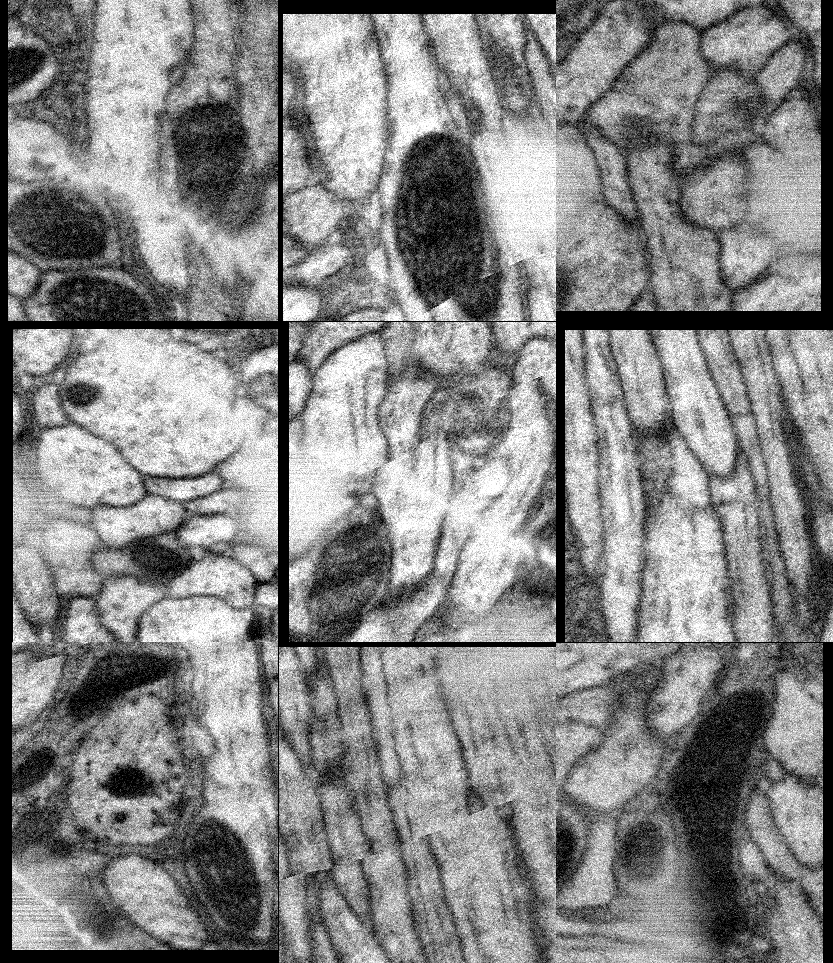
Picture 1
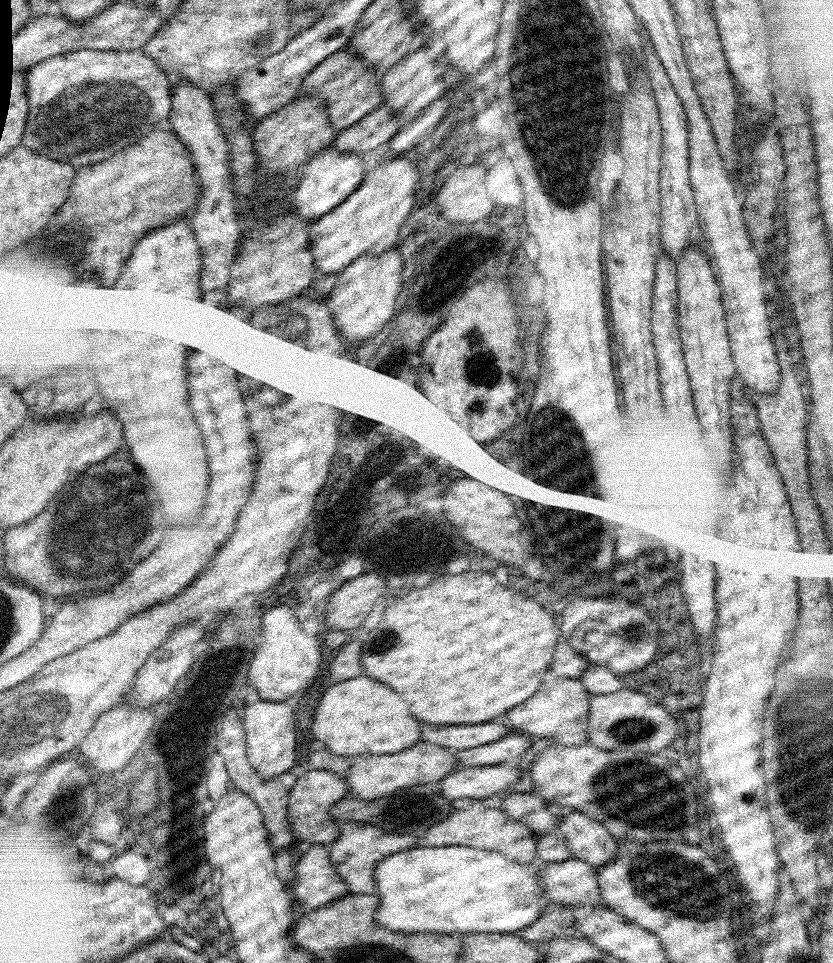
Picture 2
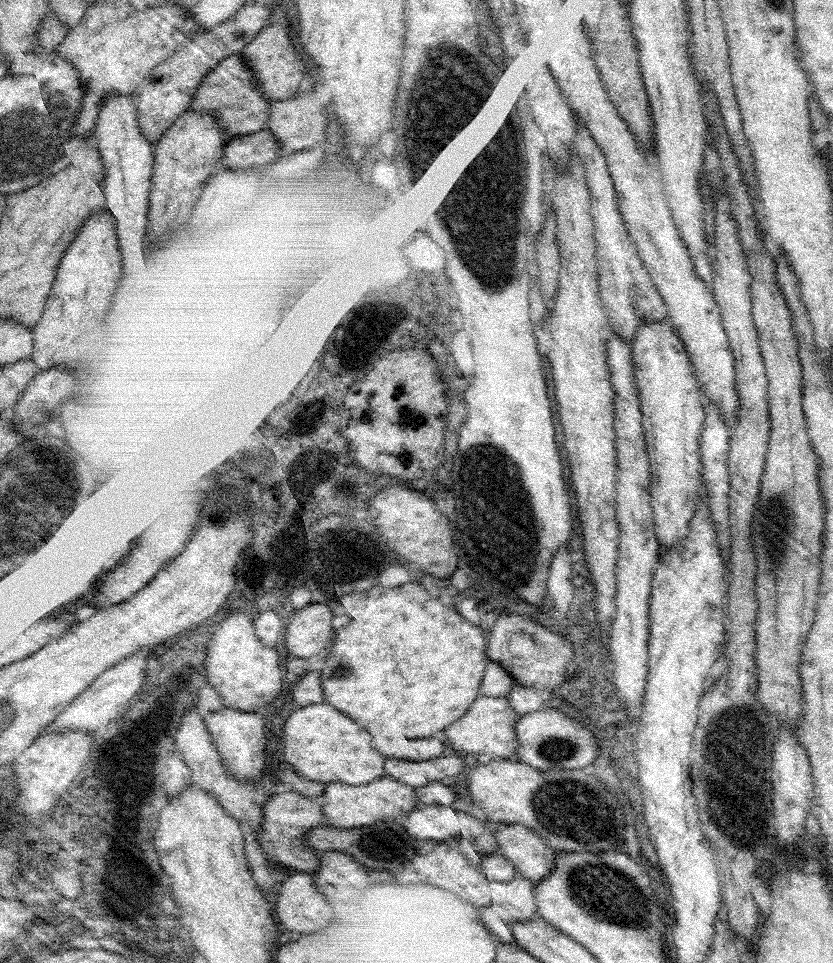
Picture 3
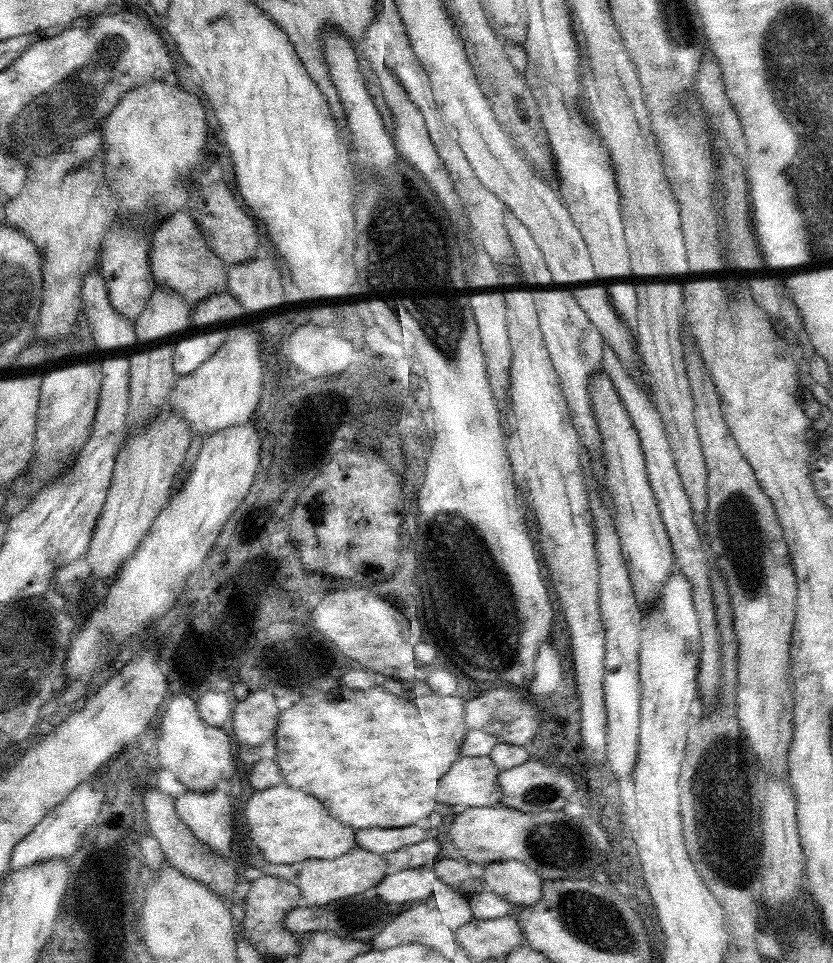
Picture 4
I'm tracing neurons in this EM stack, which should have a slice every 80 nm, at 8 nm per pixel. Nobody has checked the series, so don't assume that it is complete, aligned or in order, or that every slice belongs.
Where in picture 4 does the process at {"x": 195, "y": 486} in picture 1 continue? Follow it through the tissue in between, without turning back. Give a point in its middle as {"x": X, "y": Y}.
{"x": 379, "y": 841}

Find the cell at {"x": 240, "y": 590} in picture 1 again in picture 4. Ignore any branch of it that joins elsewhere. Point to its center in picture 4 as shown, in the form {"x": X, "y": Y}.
{"x": 425, "y": 924}

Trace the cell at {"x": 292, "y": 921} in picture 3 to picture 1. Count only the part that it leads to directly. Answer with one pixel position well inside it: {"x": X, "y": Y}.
{"x": 84, "y": 636}

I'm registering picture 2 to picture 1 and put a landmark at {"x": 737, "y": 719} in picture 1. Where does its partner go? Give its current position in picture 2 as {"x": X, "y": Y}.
{"x": 230, "y": 659}

